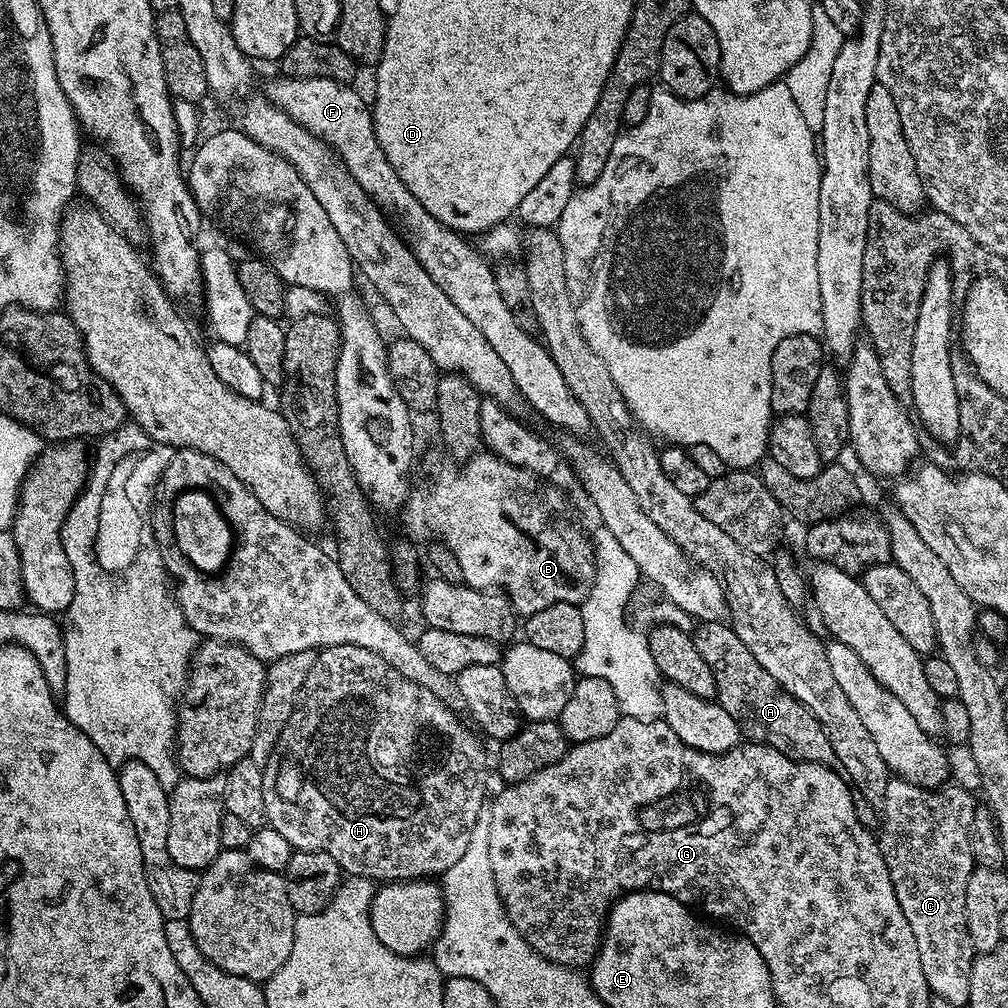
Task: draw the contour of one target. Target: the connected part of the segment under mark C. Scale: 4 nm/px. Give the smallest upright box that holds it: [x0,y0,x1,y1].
[878,779,978,1006]

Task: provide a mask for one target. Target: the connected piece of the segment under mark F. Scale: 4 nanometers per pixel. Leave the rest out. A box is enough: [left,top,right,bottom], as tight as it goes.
[266,74,593,438]

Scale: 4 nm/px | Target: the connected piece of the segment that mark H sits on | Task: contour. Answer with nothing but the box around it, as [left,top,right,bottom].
[262,644,484,882]

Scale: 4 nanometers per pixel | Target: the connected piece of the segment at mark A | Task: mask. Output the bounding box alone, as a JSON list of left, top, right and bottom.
[691,620,836,766]

